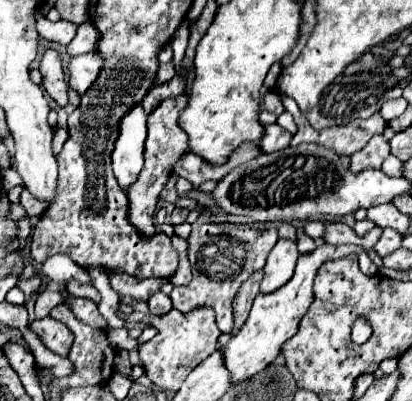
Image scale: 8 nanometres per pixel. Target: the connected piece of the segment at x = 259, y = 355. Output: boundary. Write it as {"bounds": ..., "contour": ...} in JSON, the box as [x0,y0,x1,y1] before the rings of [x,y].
{"bounds":[222,245,378,383],"contour":[[[318,245],[314,251],[310,253],[302,253],[298,257],[298,265],[296,271],[292,275],[292,279],[282,285],[278,291],[272,293],[260,293],[254,299],[252,311],[244,323],[244,327],[230,339],[228,345],[222,347],[224,351],[224,363],[232,373],[232,383],[244,381],[248,377],[252,377],[254,373],[262,371],[266,365],[270,365],[278,355],[280,355],[280,347],[286,339],[290,339],[300,325],[300,319],[306,315],[310,303],[312,303],[312,281],[314,275],[318,271],[318,267],[326,261],[334,261],[334,259],[342,259],[350,253],[358,255],[360,261],[360,271],[364,275],[376,275],[378,267],[374,263],[370,263],[368,253],[362,247],[334,247],[334,245]]]}

